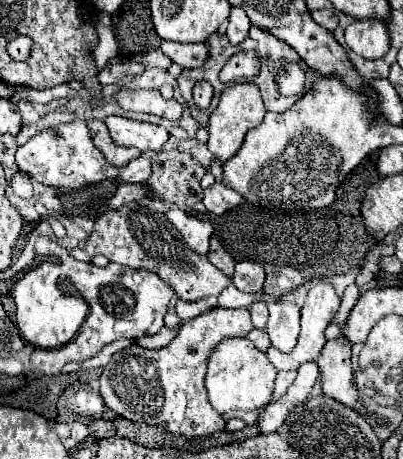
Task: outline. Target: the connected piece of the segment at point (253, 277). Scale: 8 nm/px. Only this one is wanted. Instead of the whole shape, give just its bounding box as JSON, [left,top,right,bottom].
[232,260,264,292]

